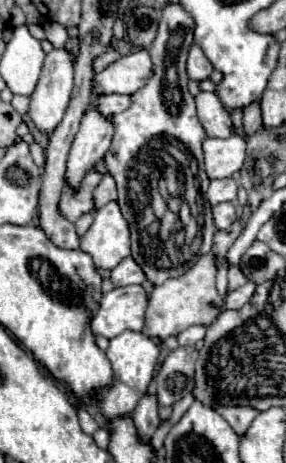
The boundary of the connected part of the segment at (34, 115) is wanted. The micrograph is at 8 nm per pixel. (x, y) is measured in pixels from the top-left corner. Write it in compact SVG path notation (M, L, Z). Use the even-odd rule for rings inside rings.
M66 48L46 54L40 80L30 96L30 118L40 132L50 134L62 120L72 94L74 58Z

